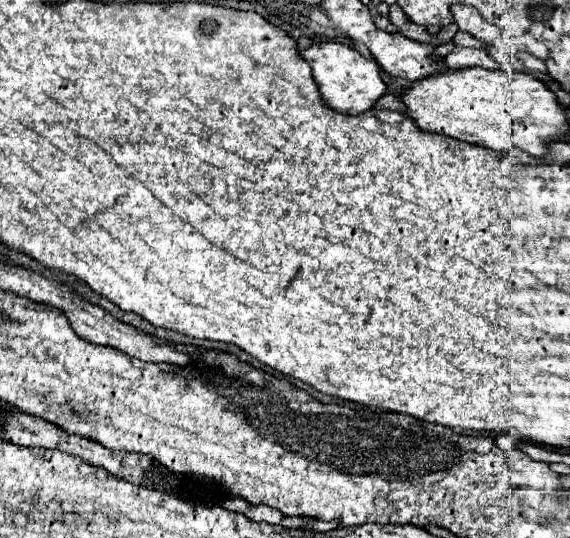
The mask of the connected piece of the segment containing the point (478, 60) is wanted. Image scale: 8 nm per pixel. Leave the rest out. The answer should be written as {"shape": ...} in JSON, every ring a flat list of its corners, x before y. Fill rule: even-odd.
{"shape":[[453,48,453,52,447,56,449,70,463,70,473,66,481,66,485,70,499,70,499,64,483,48]]}

